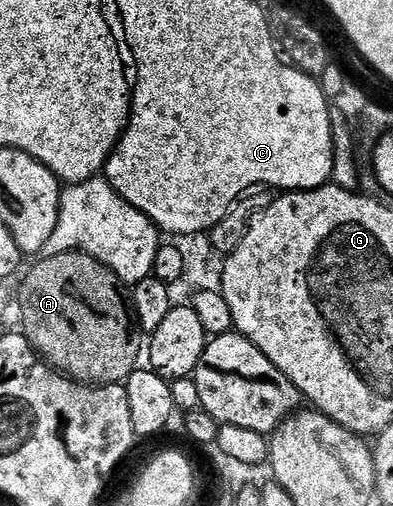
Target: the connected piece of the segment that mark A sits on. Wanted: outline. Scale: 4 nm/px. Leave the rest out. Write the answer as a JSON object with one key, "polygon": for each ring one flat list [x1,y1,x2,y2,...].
{"polygon":[[76,250,43,256,40,261,40,264,26,269,28,272,23,280,23,289,17,292,17,304,23,307,22,335,52,368,80,384,123,384,140,367,139,351,145,348,145,336,135,317,133,296,128,285,117,278,109,266,88,252]]}

